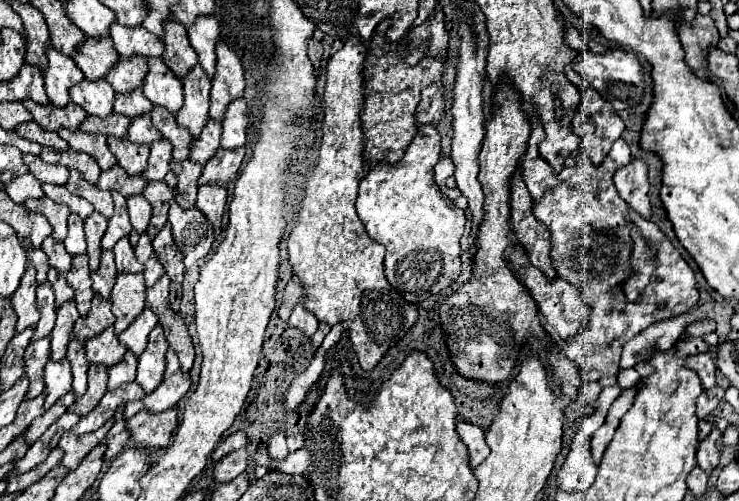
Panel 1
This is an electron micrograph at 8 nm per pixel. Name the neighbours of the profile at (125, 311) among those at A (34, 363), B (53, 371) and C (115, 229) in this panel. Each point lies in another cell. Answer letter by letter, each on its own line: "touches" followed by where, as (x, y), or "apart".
A: apart
B: apart
C: apart

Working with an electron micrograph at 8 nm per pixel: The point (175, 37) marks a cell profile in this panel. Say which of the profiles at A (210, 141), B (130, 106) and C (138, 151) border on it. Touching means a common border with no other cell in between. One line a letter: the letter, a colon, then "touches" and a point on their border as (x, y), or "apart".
A: apart
B: apart
C: apart

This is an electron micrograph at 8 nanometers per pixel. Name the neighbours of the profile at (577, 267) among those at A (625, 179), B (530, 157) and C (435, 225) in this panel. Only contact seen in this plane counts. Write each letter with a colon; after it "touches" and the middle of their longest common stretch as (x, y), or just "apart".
A: touches (622, 197)
B: touches (544, 194)
C: apart

